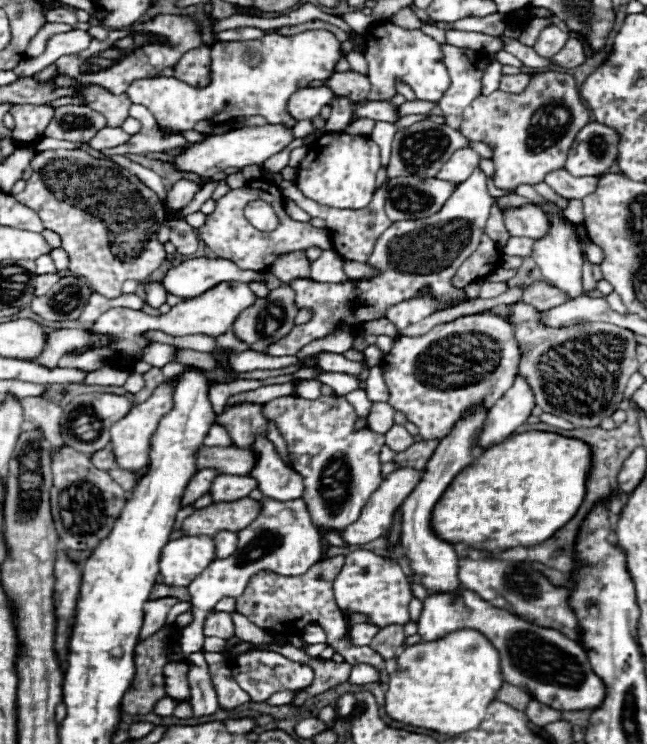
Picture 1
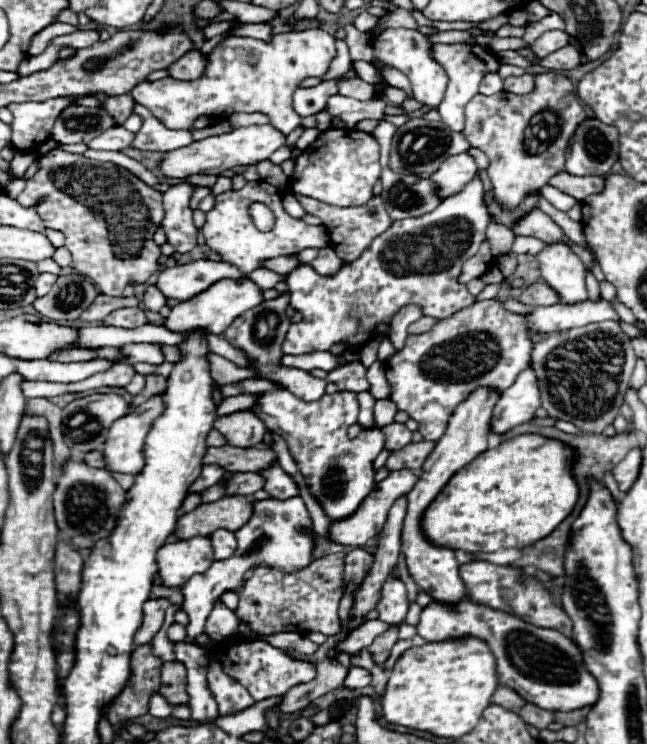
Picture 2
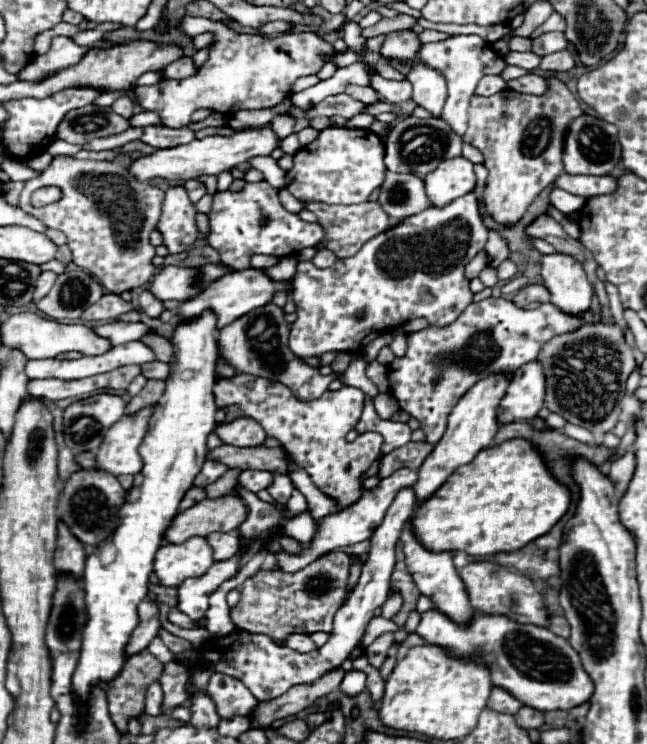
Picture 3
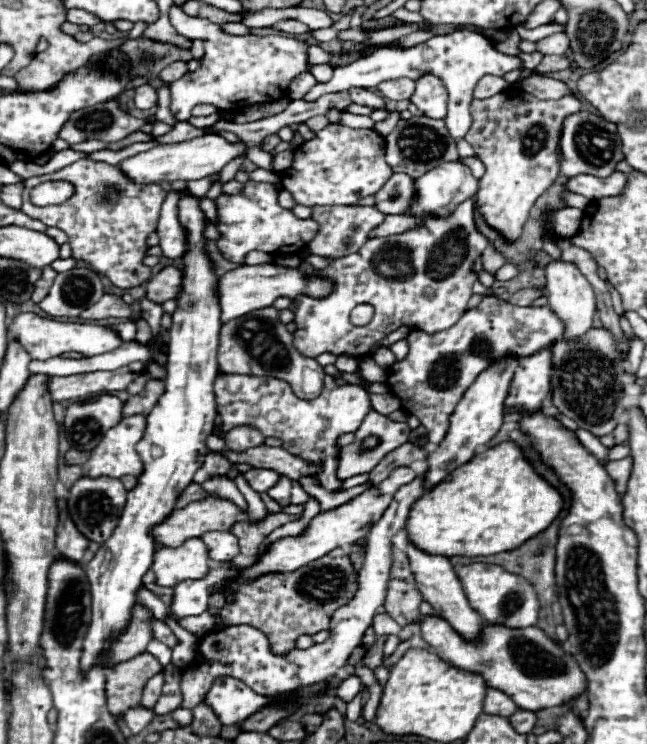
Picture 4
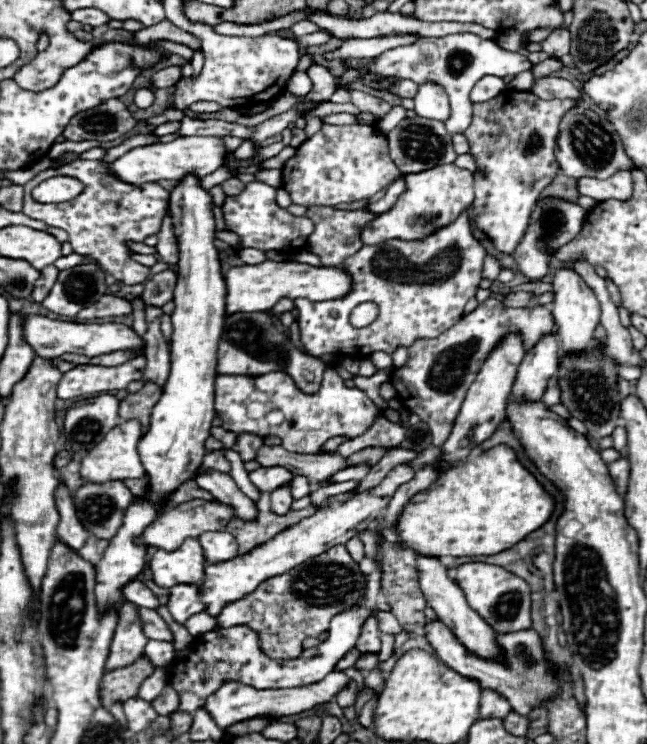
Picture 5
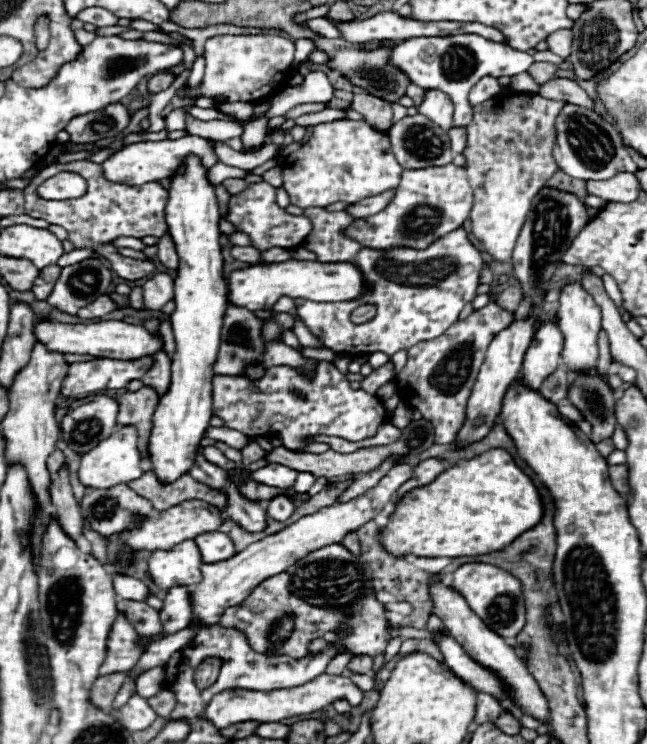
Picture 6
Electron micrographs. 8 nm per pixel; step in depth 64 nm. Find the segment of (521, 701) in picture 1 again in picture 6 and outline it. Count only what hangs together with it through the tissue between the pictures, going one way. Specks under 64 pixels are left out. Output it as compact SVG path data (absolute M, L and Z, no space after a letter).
M478 692L478 704L476 704L474 724L482 724L482 722L496 720L502 714L504 714L504 708L500 706L500 702L494 696L490 696L486 692Z

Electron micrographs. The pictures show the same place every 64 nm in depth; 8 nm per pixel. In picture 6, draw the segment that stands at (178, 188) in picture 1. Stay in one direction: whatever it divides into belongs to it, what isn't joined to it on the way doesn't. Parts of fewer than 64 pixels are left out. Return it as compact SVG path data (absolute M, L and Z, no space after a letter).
M166 232L166 236L160 238L158 242L158 258L160 262L170 268L170 270L176 270L178 268L178 254L176 254L176 246L174 246L174 240L170 238L170 234Z

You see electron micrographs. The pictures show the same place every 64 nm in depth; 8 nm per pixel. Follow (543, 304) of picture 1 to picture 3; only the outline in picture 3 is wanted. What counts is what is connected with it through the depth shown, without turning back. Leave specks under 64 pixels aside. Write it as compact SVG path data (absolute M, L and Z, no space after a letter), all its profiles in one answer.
M532 284L532 286L522 288L522 290L512 298L512 302L514 302L516 306L526 306L526 304L530 304L530 302L540 302L540 304L544 304L544 302L550 302L550 292L548 292L542 284Z

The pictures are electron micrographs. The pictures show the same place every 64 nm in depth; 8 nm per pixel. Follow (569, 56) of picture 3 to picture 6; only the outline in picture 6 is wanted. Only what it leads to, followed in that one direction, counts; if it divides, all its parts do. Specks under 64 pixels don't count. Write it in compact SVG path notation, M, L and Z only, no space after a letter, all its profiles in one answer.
M534 62L534 64L528 68L530 76L532 76L538 84L544 84L546 80L554 78L554 72L556 72L556 70L558 70L558 66L552 64L552 62Z

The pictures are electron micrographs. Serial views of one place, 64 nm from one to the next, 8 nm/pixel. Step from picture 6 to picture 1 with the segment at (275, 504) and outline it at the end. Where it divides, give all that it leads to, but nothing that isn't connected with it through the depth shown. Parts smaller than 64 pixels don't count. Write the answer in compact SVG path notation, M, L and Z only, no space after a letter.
M266 436L254 440L250 448L254 456L258 456L258 464L254 464L254 472L250 472L250 478L258 482L258 490L266 498L278 502L290 502L302 498L304 484L300 472L296 472L280 458L274 444Z

